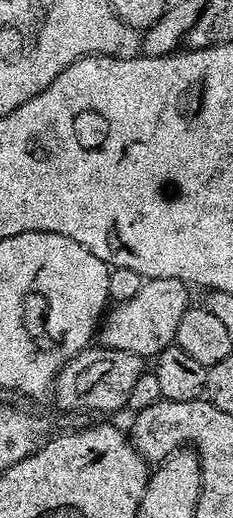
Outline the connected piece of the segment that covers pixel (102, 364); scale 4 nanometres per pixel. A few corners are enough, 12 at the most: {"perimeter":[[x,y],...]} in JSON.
{"perimeter":[[103,346],[58,374],[64,412],[128,408],[146,373],[142,356]]}

